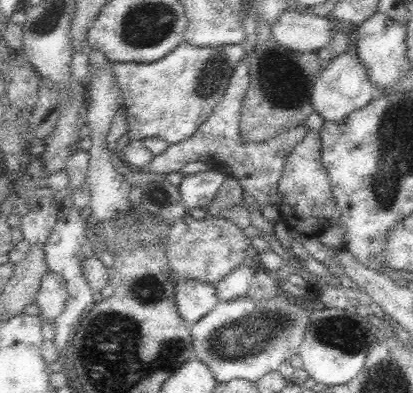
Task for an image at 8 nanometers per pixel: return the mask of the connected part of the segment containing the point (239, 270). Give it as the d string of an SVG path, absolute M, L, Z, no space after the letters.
M250 256L241 265L233 269L229 275L214 284L218 299L225 301L245 296L254 273L252 257Z

